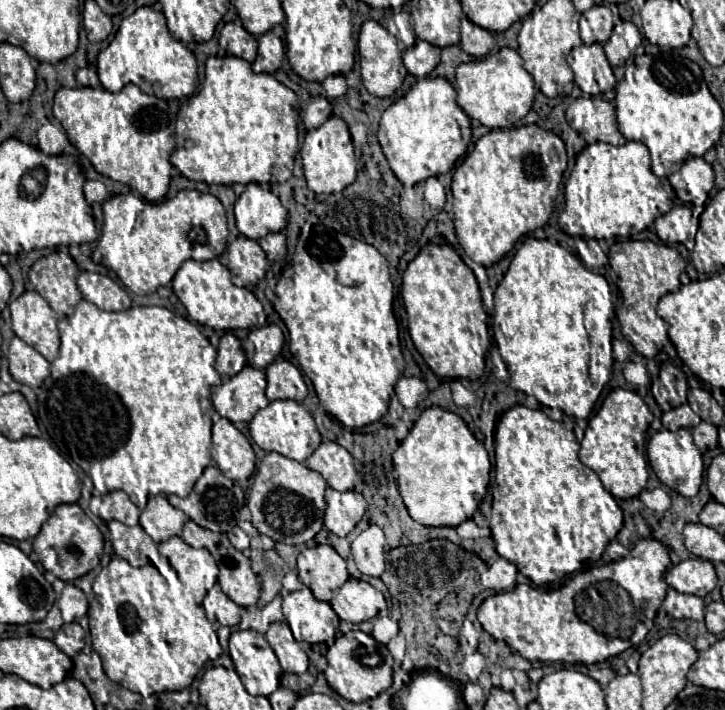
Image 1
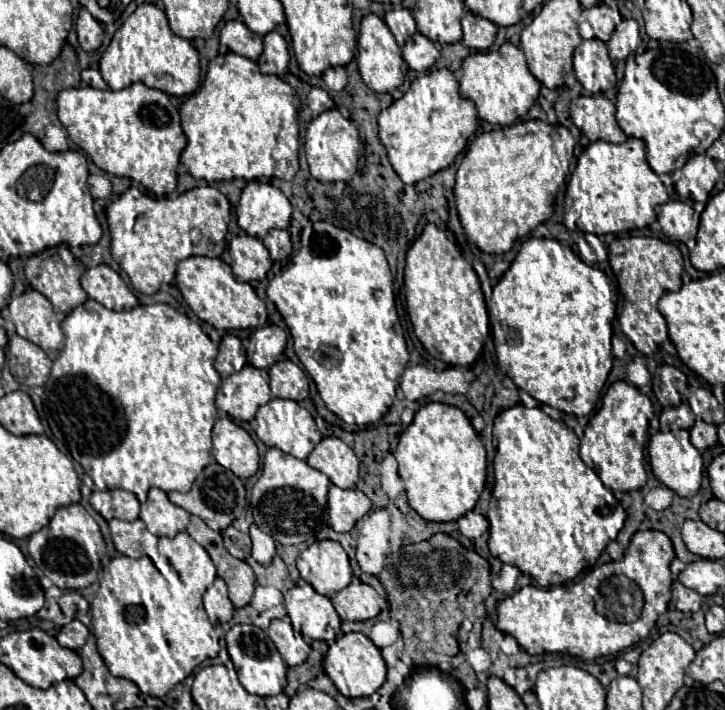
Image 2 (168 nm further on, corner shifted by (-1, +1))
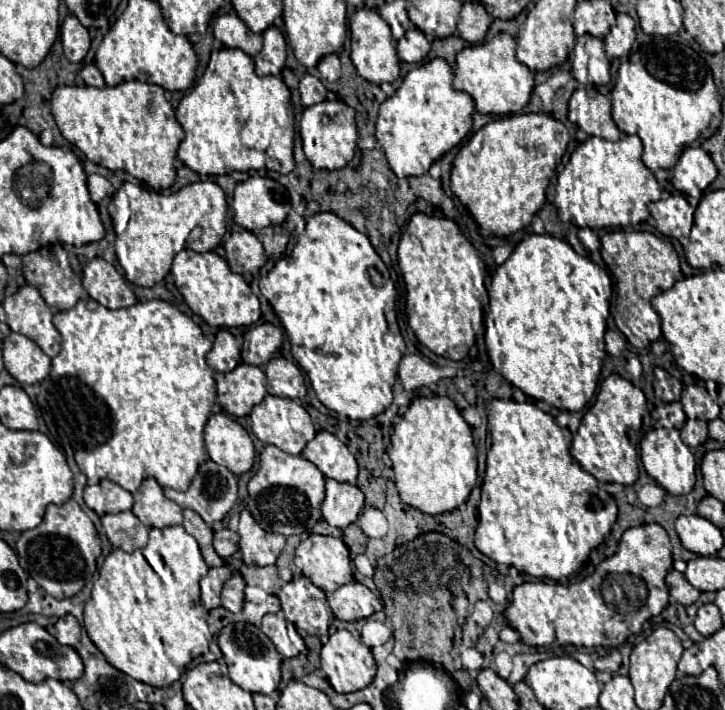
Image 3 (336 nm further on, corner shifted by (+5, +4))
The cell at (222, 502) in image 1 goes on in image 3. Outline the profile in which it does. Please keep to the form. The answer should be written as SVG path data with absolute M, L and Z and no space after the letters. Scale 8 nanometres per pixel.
M206 460L196 478L186 492L176 492L172 488L164 490L164 496L174 500L182 508L196 510L202 520L212 526L212 522L222 520L236 500L238 478L224 466Z

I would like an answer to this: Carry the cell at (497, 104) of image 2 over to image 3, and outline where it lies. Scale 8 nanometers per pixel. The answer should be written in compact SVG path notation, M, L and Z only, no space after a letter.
M500 32L490 42L468 46L458 52L456 56L456 70L454 70L454 88L468 92L476 104L480 114L518 114L528 104L532 90L534 90L534 74L528 66L516 60L516 40Z

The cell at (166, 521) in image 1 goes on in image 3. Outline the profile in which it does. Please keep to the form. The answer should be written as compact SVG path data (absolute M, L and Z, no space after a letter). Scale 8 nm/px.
M146 478L133 497L132 512L139 520L148 520L152 528L182 524L182 508L162 494L154 478Z

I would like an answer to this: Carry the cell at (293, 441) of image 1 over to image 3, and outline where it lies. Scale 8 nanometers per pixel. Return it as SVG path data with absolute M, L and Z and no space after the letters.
M266 396L250 414L252 420L252 432L258 440L262 440L264 444L274 444L280 450L288 452L288 454L300 454L304 450L304 446L314 438L316 430L314 424L308 416L308 412L294 400L290 398L280 398L280 396Z

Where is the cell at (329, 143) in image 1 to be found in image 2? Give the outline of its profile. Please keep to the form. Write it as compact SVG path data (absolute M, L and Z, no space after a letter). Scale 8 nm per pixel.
M338 109L324 111L306 129L304 153L310 165L312 177L322 183L336 183L336 181L352 179L358 165L358 147L360 147L360 139L358 139L356 127Z

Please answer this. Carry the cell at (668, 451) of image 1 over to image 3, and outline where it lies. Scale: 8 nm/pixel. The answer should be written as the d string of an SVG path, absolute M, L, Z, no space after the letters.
M656 428L650 430L642 442L640 442L640 458L646 468L646 472L668 492L674 496L688 494L694 488L696 482L696 460L690 448L680 440L678 430L666 430L666 428Z

